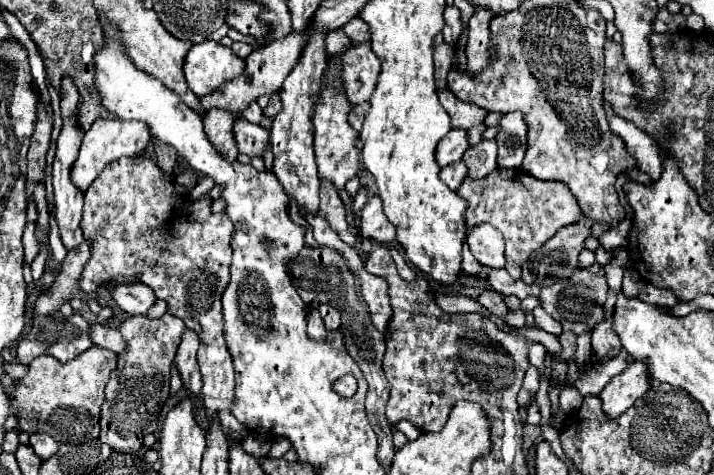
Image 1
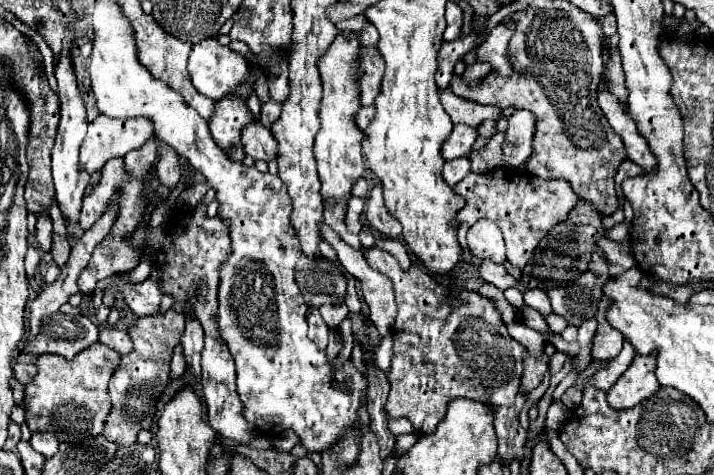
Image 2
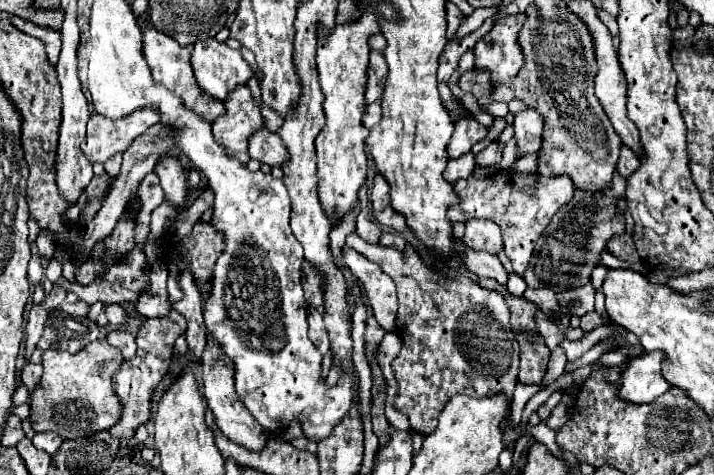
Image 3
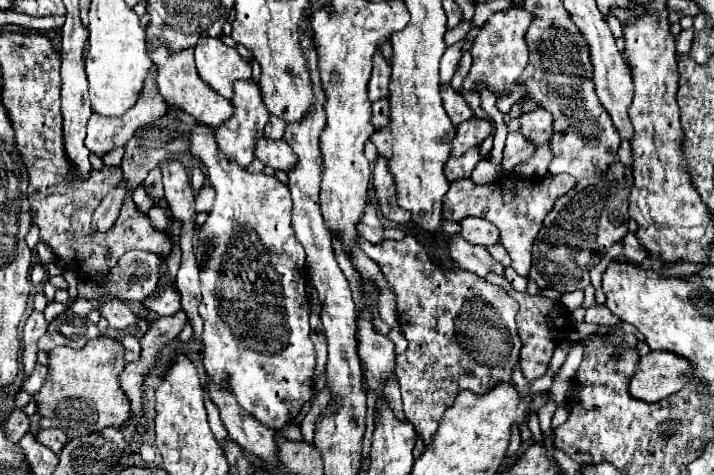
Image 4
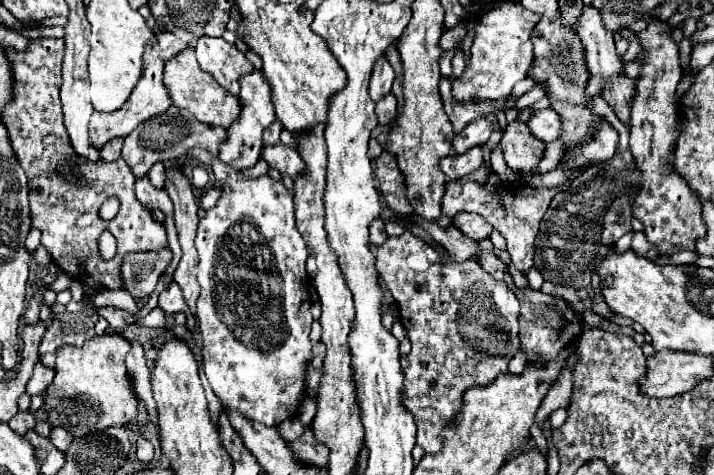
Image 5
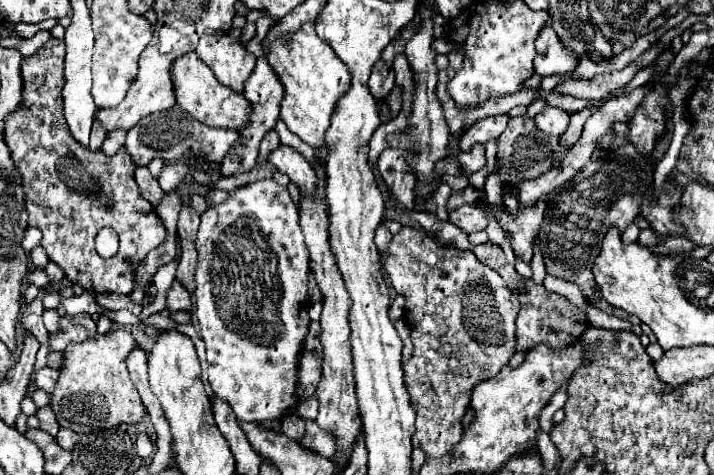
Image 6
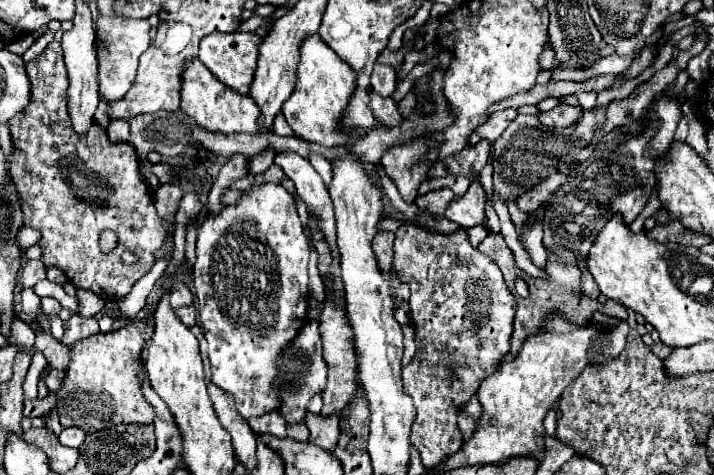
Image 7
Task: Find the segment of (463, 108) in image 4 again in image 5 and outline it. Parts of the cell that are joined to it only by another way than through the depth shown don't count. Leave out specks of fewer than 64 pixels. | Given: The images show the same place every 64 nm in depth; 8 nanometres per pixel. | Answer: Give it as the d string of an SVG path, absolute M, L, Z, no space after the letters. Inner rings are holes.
M444 78L440 80L440 96L442 96L442 102L444 102L444 110L452 122L452 128L454 132L462 132L462 128L466 128L466 124L470 124L472 120L476 118L482 118L482 116L488 116L488 114L496 114L498 110L506 112L510 110L514 104L516 104L516 96L506 96L506 98L498 98L498 100L482 100L482 102L466 102L466 104L460 104L452 98L452 92L450 92L450 78Z

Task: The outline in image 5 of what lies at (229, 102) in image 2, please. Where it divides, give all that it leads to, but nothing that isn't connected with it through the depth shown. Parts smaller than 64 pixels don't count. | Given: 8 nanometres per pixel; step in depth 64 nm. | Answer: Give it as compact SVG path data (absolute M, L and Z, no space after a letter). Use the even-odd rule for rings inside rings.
M254 70L252 74L244 76L244 80L240 80L240 88L242 88L238 94L238 98L242 102L240 120L236 120L236 124L226 130L228 140L222 144L222 150L220 150L220 160L224 160L224 164L232 166L234 170L250 168L260 160L262 132L264 132L264 128L268 128L276 120L274 102L272 102L272 88L270 88L262 70Z

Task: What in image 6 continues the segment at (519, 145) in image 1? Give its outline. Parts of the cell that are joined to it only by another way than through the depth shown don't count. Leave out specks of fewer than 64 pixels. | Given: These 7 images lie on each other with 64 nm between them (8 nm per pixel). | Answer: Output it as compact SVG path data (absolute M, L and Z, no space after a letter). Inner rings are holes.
M548 106L544 112L536 114L534 118L536 126L540 130L544 130L546 134L550 136L560 136L566 132L568 128L568 122L570 122L570 112L568 110L562 110L562 108L552 108Z

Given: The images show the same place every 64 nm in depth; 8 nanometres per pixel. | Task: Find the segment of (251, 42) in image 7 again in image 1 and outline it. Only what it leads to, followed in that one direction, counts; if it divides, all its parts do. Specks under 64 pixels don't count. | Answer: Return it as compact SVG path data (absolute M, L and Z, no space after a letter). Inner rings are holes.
M214 40L194 44L184 60L184 74L190 90L196 96L216 92L228 80L244 74L244 60L238 58L228 46Z

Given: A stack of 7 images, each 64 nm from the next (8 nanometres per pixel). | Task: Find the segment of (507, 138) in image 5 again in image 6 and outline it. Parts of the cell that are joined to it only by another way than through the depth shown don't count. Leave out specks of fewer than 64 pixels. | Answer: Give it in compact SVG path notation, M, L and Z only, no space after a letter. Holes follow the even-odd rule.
M516 116L510 120L508 128L498 138L498 168L496 174L502 180L504 188L518 188L526 180L534 180L546 174L552 168L554 158L558 156L558 138L550 138L546 132L536 128L534 120L528 116Z

